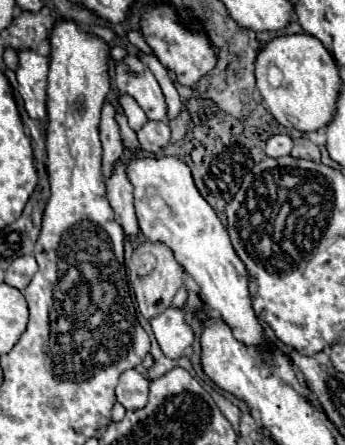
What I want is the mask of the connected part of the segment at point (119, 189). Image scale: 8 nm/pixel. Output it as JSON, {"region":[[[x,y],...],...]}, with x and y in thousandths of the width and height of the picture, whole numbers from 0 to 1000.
{"region":[[[357,366],[333,375],[333,393],[310,402],[310,452],[333,479],[333,497],[351,506],[362,533],[391,533],[403,524],[403,506],[391,492],[391,470],[386,470],[386,420],[357,393]]]}

